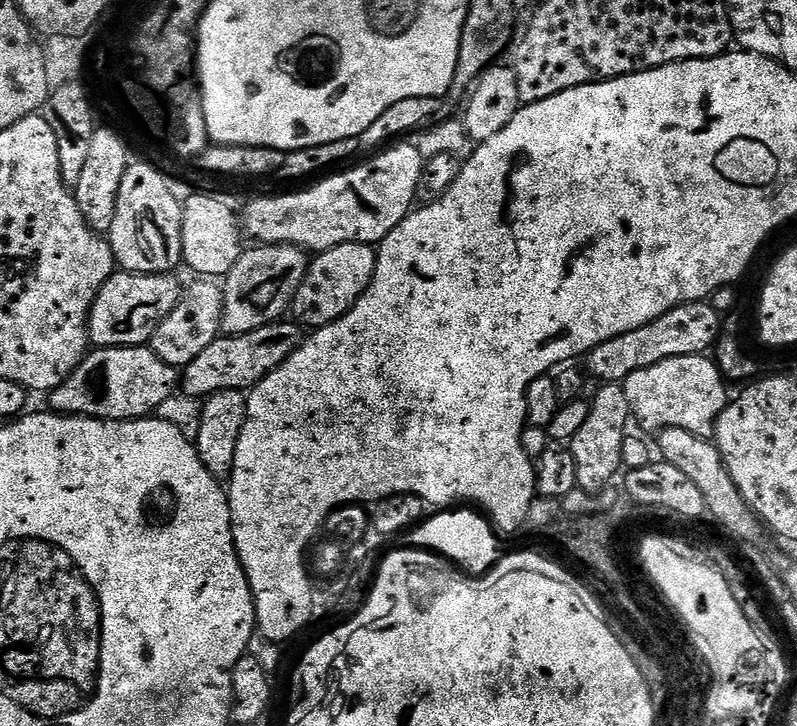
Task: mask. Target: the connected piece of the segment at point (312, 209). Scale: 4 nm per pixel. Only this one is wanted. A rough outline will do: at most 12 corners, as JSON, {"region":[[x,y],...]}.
{"region":[[425,158],[373,160],[242,208],[257,245],[379,245],[417,203]]}

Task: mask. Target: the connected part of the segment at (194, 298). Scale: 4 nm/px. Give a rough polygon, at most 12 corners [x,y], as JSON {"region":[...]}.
{"region":[[196,278],[150,341],[183,370],[222,332],[223,287]]}

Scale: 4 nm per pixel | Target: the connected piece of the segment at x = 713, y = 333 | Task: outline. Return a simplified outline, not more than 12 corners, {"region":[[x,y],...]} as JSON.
{"region":[[695,300],[586,357],[618,384],[666,358],[711,353],[722,316]]}

